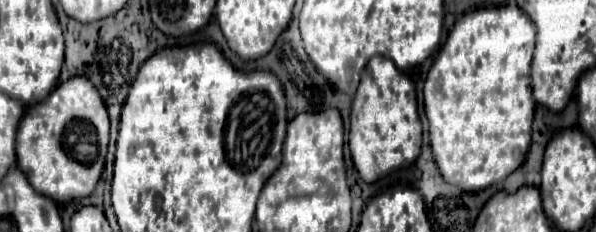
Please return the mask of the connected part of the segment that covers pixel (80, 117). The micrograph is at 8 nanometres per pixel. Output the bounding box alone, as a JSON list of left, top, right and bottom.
[17,76,109,202]

